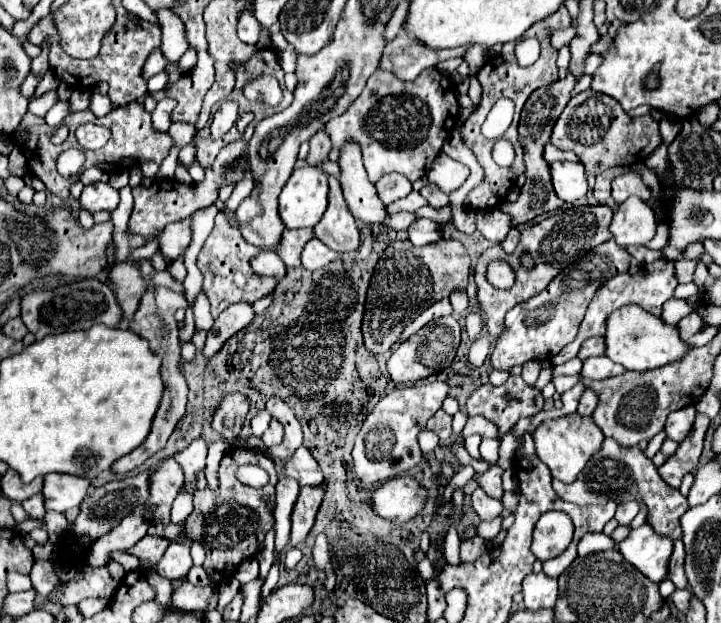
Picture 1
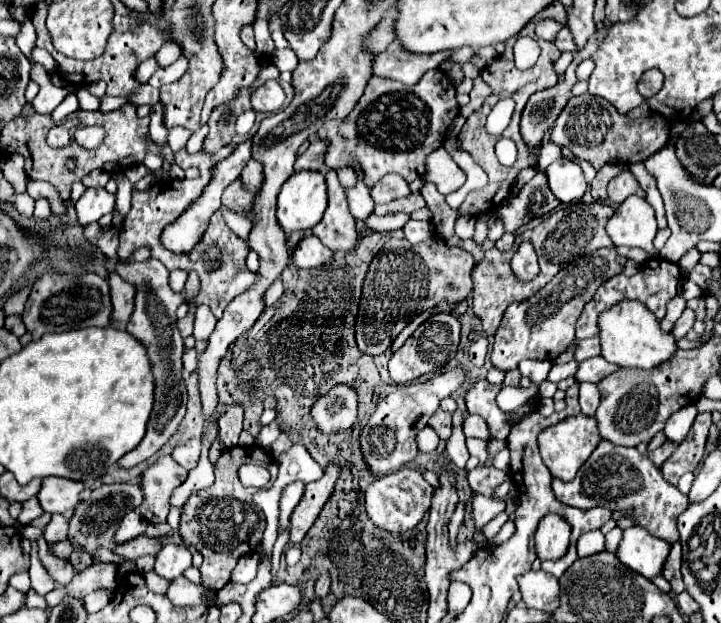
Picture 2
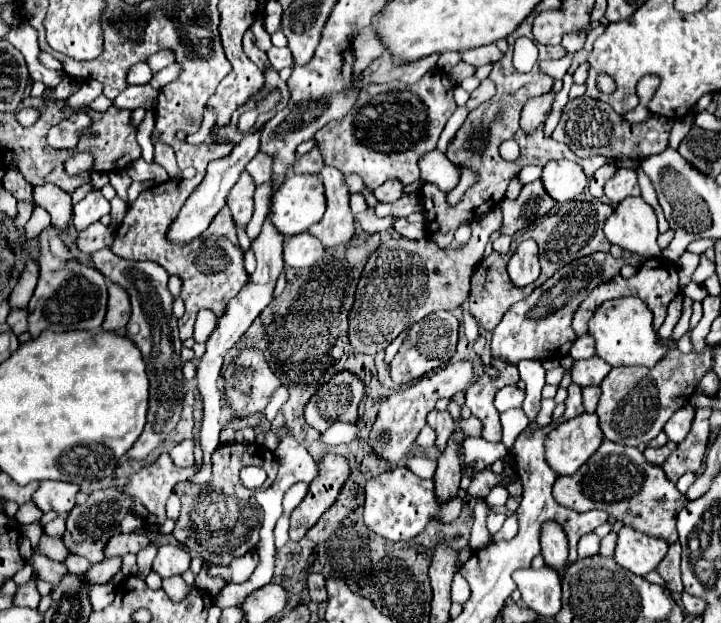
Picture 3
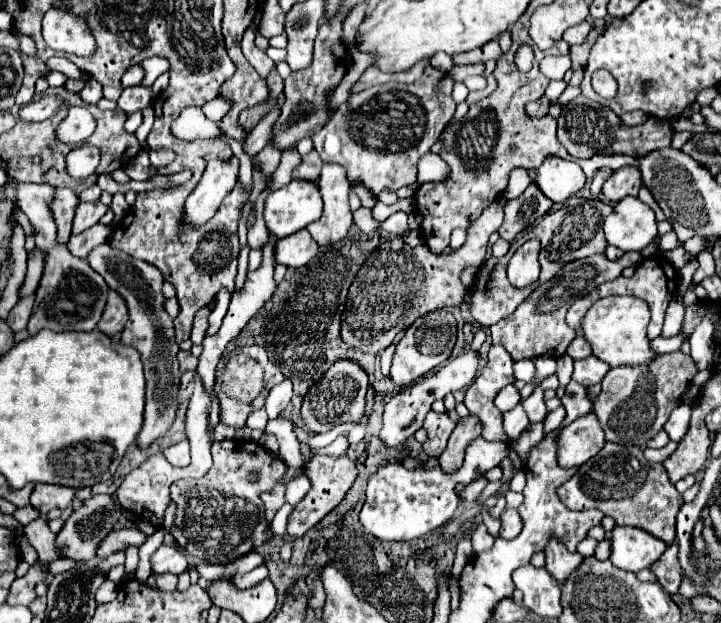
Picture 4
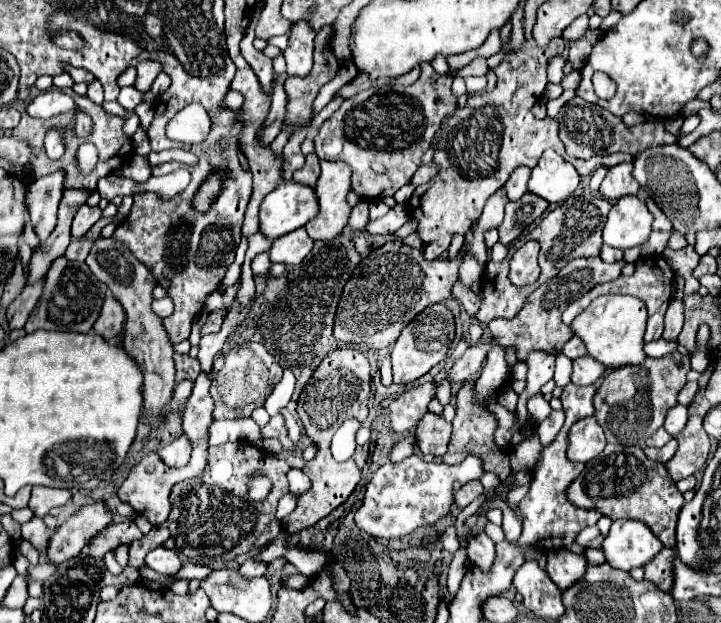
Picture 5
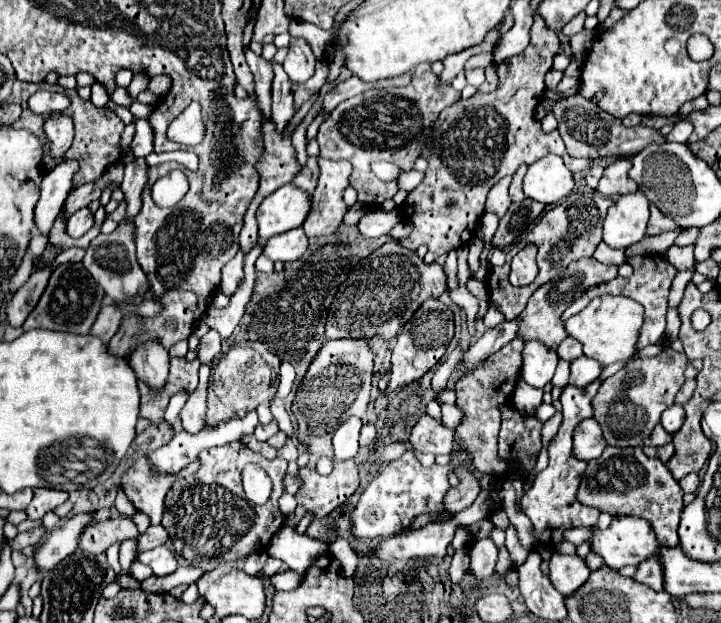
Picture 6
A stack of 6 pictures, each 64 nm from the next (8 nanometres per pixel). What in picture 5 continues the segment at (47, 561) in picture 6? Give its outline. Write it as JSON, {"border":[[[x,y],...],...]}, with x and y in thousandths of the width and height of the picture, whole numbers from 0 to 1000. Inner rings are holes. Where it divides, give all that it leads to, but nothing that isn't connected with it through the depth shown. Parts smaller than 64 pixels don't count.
{"border":[[[141,806],[117,812],[69,860],[64,896],[72,905],[83,905],[108,892],[117,880],[122,880],[128,860],[133,860],[133,854],[144,851],[150,841],[155,841],[155,825]]]}

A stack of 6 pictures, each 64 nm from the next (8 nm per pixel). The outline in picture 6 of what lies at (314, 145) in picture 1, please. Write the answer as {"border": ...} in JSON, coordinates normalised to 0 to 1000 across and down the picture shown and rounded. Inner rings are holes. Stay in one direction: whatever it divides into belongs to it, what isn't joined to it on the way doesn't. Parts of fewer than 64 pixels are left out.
{"border":[[[427,250],[427,260],[424,260],[422,270],[416,273],[416,279],[405,289],[405,295],[408,295],[411,302],[419,302],[419,305],[424,305],[427,311],[433,311],[436,302],[438,302],[438,292],[441,292],[441,260],[438,260],[436,250]]]}

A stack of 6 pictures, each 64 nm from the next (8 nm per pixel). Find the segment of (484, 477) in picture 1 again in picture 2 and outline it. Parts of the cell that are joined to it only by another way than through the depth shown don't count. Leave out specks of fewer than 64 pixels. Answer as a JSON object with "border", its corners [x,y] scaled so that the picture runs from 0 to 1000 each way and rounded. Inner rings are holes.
{"border":[[[660,748],[657,754],[649,758],[649,777],[652,777],[652,787],[657,793],[671,793],[671,796],[680,796],[682,787],[696,777],[702,770],[702,758],[696,754],[688,754],[685,748]]]}

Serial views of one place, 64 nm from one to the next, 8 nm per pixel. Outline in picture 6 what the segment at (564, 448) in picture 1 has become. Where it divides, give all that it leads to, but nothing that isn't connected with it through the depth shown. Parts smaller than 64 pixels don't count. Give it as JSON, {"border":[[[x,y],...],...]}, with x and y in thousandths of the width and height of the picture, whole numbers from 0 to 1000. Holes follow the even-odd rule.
{"border":[[[824,671],[807,674],[799,690],[796,690],[796,732],[802,738],[821,738],[829,735],[838,719],[840,719],[840,706],[835,700],[835,687]]]}

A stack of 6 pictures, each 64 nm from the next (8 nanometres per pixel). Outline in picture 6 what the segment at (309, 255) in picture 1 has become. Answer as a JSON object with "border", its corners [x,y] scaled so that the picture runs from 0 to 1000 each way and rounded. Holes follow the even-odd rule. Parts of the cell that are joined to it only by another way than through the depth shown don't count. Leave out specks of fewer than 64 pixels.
{"border":[[[411,366],[369,385],[363,408],[377,421],[386,421],[386,417],[405,421],[405,417],[413,417],[424,404],[424,398],[427,398],[427,382],[419,366]]]}

